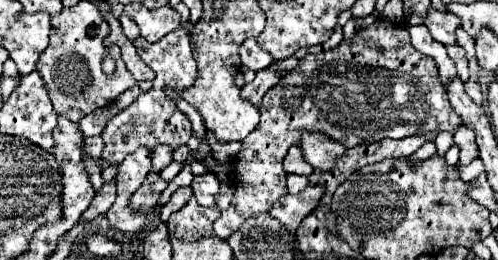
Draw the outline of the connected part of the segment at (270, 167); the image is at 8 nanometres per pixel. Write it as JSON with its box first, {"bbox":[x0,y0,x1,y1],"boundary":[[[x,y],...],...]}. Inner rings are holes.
{"bbox":[213,18,463,240],"boundary":[[[377,18],[365,28],[357,28],[351,40],[343,40],[333,50],[307,54],[305,58],[301,58],[299,64],[263,96],[259,114],[259,126],[241,142],[241,150],[233,160],[235,196],[231,200],[231,206],[223,210],[221,216],[213,222],[215,234],[223,240],[227,240],[229,234],[235,232],[249,216],[267,212],[277,202],[277,198],[287,194],[283,159],[287,150],[297,144],[301,134],[305,132],[325,132],[333,140],[351,148],[359,144],[379,142],[383,138],[399,140],[423,132],[455,132],[459,126],[463,126],[459,114],[451,110],[447,92],[439,80],[435,60],[411,46],[411,36],[403,22],[391,22],[387,18]]]}

